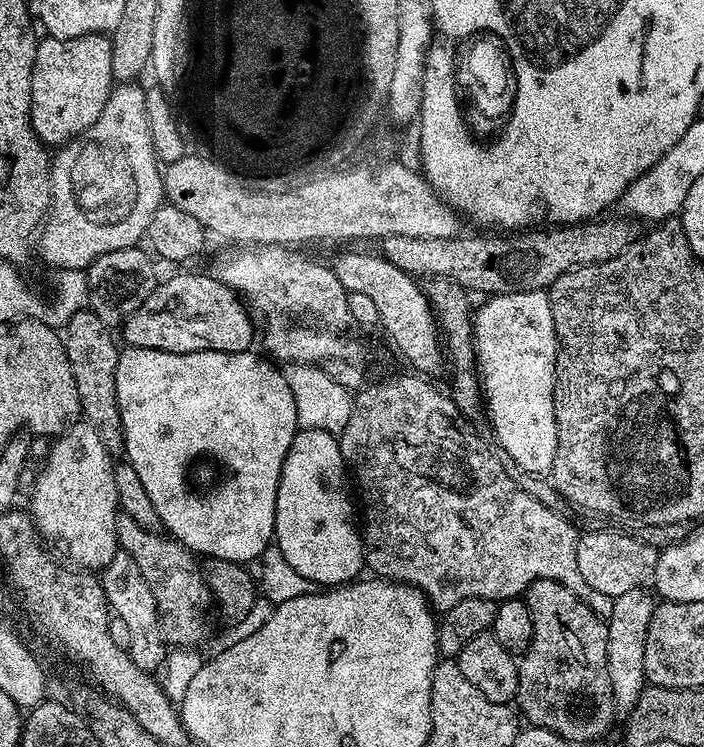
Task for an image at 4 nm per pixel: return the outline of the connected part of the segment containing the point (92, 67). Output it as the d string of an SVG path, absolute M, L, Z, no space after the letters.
M105 33L78 38L41 39L32 67L32 128L45 146L63 146L88 131L102 114L112 93L112 41Z

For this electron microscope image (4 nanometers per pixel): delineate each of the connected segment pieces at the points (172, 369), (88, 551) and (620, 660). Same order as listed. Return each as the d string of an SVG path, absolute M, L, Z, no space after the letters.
M128 346L121 351L116 371L118 410L122 414L122 430L124 431L123 455L127 463L134 466L138 479L142 481L142 486L150 497L150 502L154 502L154 510L158 510L161 525L181 544L201 557L213 560L232 560L235 564L242 565L247 565L248 560L255 561L273 543L278 478L282 474L282 462L286 462L290 442L294 442L298 431L294 394L290 394L290 386L286 386L283 371L279 367L276 369L277 365L271 359L263 360L254 353L255 351L252 350L246 352L163 352Z
M77 422L67 428L61 436L55 437L47 460L39 469L40 477L32 488L32 508L30 515L36 524L36 530L45 541L61 544L73 565L84 570L103 570L118 551L116 543L116 517L121 511L118 498L118 486L114 482L113 453L102 446L102 438L98 438L98 430L87 422Z
M647 587L626 590L626 594L615 597L610 614L606 617L608 626L608 673L614 702L621 713L627 714L638 702L646 687L644 667L646 666L646 630L650 630L650 618L654 614L657 601Z

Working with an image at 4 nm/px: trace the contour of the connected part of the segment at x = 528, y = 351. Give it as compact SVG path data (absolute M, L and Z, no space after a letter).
M547 291L538 292L498 292L487 297L484 305L477 307L474 312L472 329L474 330L474 346L476 347L476 366L480 377L480 387L484 393L484 406L486 409L486 420L496 435L500 452L510 454L522 470L537 474L548 474L552 471L552 463L558 450L558 426L554 418L554 382L556 381L556 331L554 330L554 314L550 310Z

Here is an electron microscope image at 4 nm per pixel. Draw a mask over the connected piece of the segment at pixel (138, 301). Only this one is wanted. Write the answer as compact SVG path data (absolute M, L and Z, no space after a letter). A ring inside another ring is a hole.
M137 246L110 250L110 254L102 254L102 258L88 265L88 308L91 312L98 314L98 318L110 326L123 325L128 316L150 298L157 286L158 275L151 259L153 257L143 247Z

